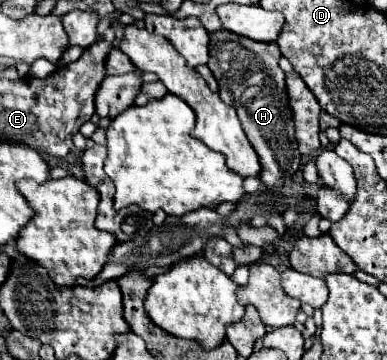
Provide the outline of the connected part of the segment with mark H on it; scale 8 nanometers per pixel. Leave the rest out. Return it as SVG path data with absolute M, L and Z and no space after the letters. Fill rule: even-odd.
M225 29L211 35L211 57L207 65L219 83L221 99L235 107L245 135L259 155L259 177L267 187L279 187L279 179L293 175L301 165L301 153L295 143L295 119L289 109L285 73L279 67L279 59L281 51L275 43L243 39Z

